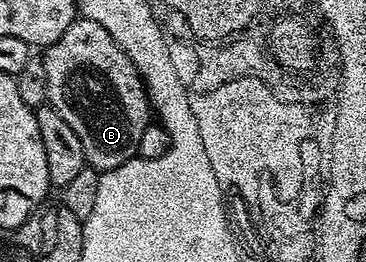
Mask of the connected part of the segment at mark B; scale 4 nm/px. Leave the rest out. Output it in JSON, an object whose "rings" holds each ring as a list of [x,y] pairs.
{"rings":[[[77,16],[75,21],[70,23],[70,27],[66,27],[66,31],[62,35],[62,39],[58,39],[53,45],[47,46],[42,53],[44,66],[46,67],[46,87],[48,88],[47,104],[54,107],[54,111],[58,111],[58,115],[62,115],[62,119],[66,119],[66,123],[70,123],[71,129],[78,135],[78,140],[82,142],[82,151],[84,152],[84,160],[91,168],[97,171],[113,169],[122,163],[126,163],[138,154],[138,139],[142,139],[142,131],[146,131],[146,127],[150,124],[150,102],[148,99],[148,90],[145,89],[143,81],[140,80],[140,72],[136,69],[136,64],[124,54],[122,47],[118,47],[118,43],[114,43],[114,39],[110,35],[110,31],[106,31],[106,27],[102,27],[102,23],[91,21],[89,17]]]}

